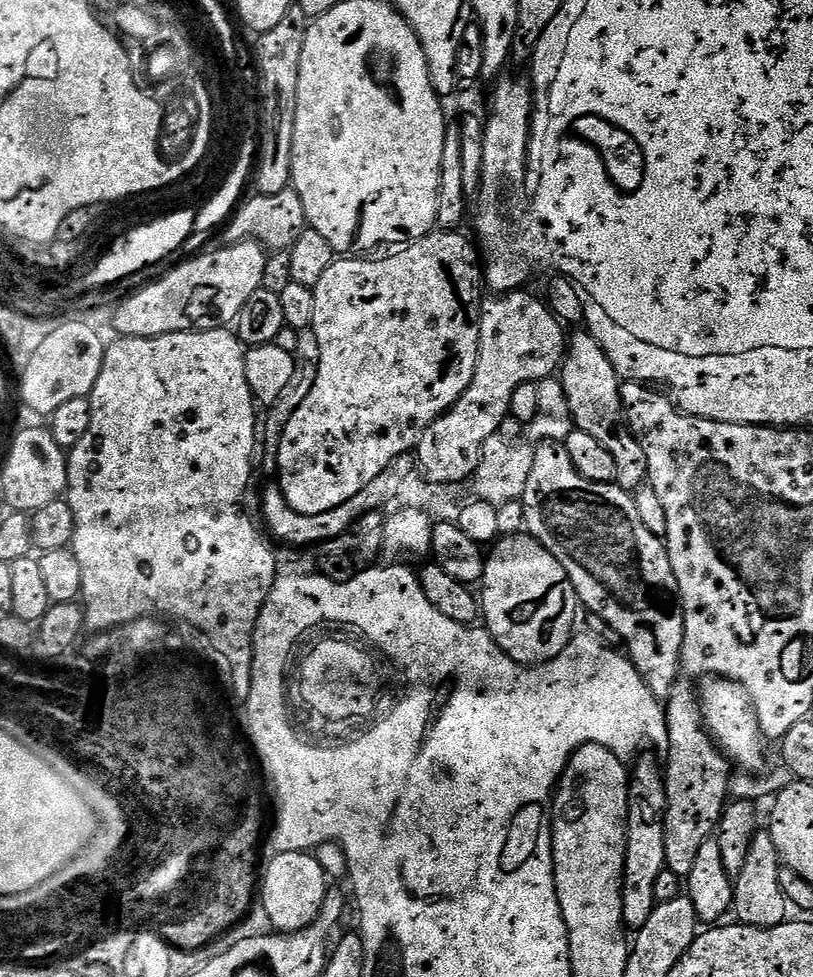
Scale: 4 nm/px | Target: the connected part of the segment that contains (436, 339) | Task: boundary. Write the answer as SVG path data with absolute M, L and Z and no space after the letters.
M433 230L428 235L423 236L420 240L415 240L413 244L405 244L393 256L388 256L385 260L372 260L376 258L336 258L333 259L332 265L326 270L326 274L322 274L322 278L318 278L315 288L312 289L312 298L314 300L314 308L312 314L312 326L310 335L316 339L316 377L312 380L312 389L303 393L303 399L293 409L291 415L283 421L284 433L280 436L280 445L276 448L276 468L280 471L278 483L280 492L284 495L284 501L288 504L290 510L294 510L300 515L313 516L314 514L326 514L326 510L334 510L334 506L342 506L342 502L350 502L350 498L354 498L354 494L358 494L358 490L362 490L366 486L370 486L370 482L374 482L374 478L378 478L378 474L382 474L382 470L386 470L386 466L390 466L399 456L411 453L416 447L416 442L420 435L430 427L438 417L447 412L454 406L454 402L458 402L458 398L470 386L470 382L474 378L474 370L476 369L476 359L478 358L478 342L480 341L480 329L478 327L478 299L476 300L476 278L478 282L478 268L472 265L472 252L474 256L474 248L464 236L460 236L459 231L445 232L443 230Z

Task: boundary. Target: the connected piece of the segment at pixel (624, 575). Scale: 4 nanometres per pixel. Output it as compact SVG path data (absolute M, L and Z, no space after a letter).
M544 442L539 446L541 448L537 447L532 453L530 476L526 478L526 490L522 497L527 535L537 540L564 567L575 599L577 596L598 619L608 623L610 631L617 632L628 643L626 655L652 696L667 697L677 683L676 675L682 672L680 638L684 626L674 599L672 567L665 541L640 527L629 513L628 517L618 505L611 504L600 493L603 491L583 480L569 462L567 454L555 443Z

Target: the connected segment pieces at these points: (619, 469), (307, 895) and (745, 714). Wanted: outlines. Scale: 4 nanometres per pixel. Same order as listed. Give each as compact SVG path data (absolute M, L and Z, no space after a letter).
M580 330L580 333L573 340L571 337L567 341L566 355L562 361L562 371L559 373L558 379L564 388L565 400L569 406L569 414L572 416L573 425L579 431L590 434L590 438L594 438L594 442L598 442L602 446L602 450L606 450L606 454L611 458L612 465L616 471L615 483L617 485L620 483L622 487L629 488L629 490L641 487L648 475L646 454L642 454L640 444L622 423L622 409L620 406L620 386L622 381L617 376L614 366L610 366L606 354L598 346L596 339L586 330Z
M308 852L275 853L260 878L259 901L275 931L289 933L300 930L316 918L328 891L326 875L315 855Z
M708 678L698 688L698 704L702 723L712 738L713 744L733 765L736 764L744 772L760 772L764 768L765 737L752 713L752 706L739 685L730 680Z

